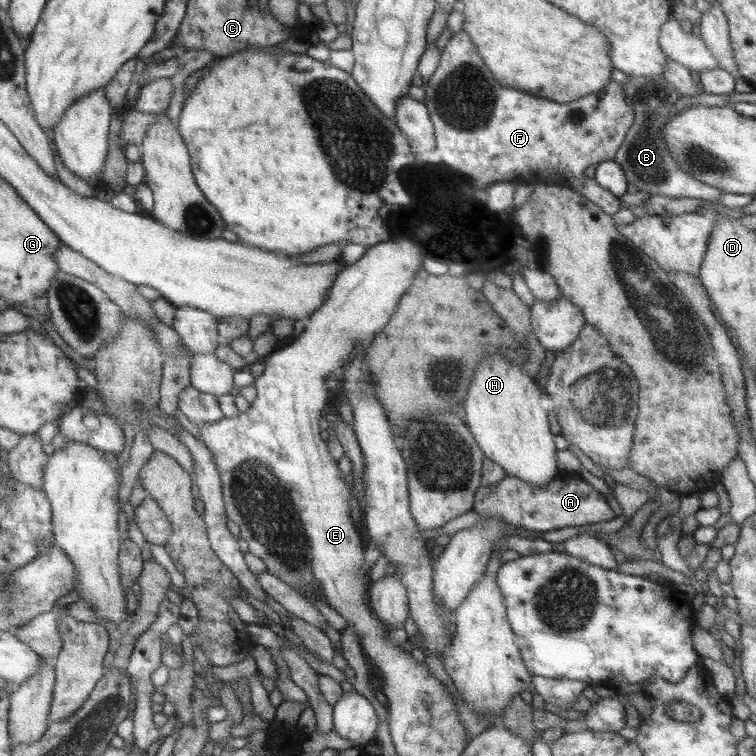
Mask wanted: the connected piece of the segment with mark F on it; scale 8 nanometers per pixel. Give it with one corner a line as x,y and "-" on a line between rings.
464,31
453,34
441,51
436,72
425,83
424,104
429,110
434,128
437,150
442,163
478,176
484,184
515,181
535,185
554,182
566,185
590,199
610,217
620,210
620,198
602,188
594,179
584,179
586,168
612,160
624,142
635,119
633,107
626,104
624,87
611,79
600,92
583,96
570,103
557,103
533,94
508,88
496,82
483,58
478,54
472,37

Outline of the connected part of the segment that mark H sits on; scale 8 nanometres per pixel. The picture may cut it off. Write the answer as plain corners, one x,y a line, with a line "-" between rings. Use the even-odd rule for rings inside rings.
492,355
480,362
482,366
476,370
474,380
470,384
470,392
466,398
466,424
478,446
482,449
486,458
492,462
500,464
505,470
506,476
515,476
532,486
546,486
550,484
557,476
560,469
556,461
556,446
554,437
550,431
548,423
548,413
540,407
541,389
536,378
526,375
521,368
523,364
516,365
510,359
504,359
500,355

